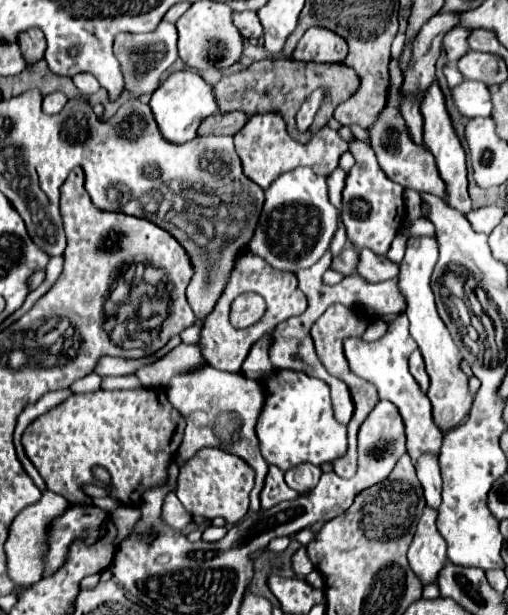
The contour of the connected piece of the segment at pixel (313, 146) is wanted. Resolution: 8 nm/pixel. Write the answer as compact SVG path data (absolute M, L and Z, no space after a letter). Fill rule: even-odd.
M257 113L257 115L249 117L247 123L233 135L233 143L235 143L235 151L241 159L243 173L247 173L249 179L253 179L253 183L257 183L263 189L267 189L275 177L279 177L285 171L291 171L299 165L307 165L317 175L327 177L337 167L339 155L347 151L347 143L339 137L337 131L333 131L329 127L321 127L311 137L309 143L301 145L299 141L291 139L289 133L285 131L285 121L283 121L281 113Z

